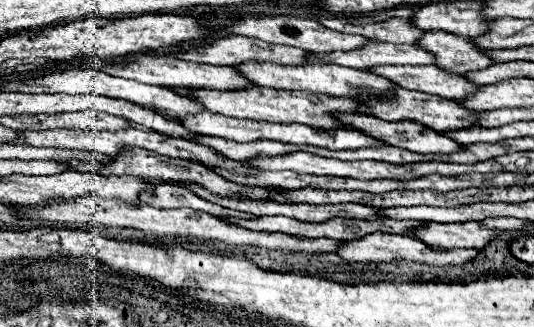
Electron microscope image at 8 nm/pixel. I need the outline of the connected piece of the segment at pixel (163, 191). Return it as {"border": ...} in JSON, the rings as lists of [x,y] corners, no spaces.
{"border":[[[157,185],[153,191],[141,191],[139,193],[141,203],[157,207],[157,209],[175,209],[175,207],[191,207],[191,209],[199,209],[199,211],[207,211],[209,215],[215,217],[231,217],[231,215],[239,215],[239,217],[253,217],[253,215],[243,215],[239,211],[227,211],[225,207],[219,207],[215,203],[209,203],[201,197],[197,197],[193,191],[187,191],[181,185]]]}

